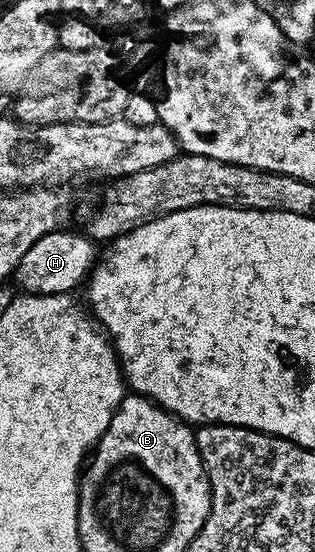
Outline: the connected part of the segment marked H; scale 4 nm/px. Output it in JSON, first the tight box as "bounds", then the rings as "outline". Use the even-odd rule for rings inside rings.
{"bounds":[17,230,97,296],"outline":[[[56,230],[37,238],[33,246],[29,246],[25,258],[21,258],[17,269],[19,284],[24,293],[32,296],[52,296],[53,294],[74,293],[75,287],[82,285],[91,274],[97,263],[96,241],[79,232],[63,232]]]}

